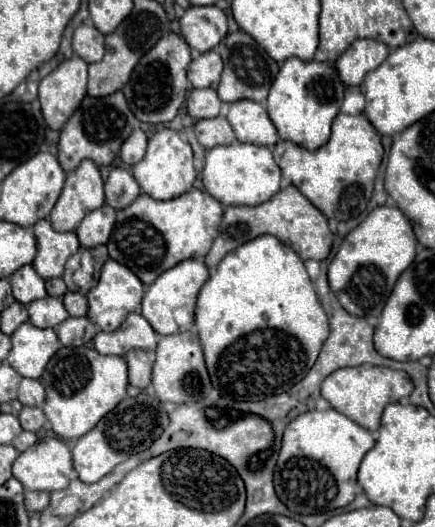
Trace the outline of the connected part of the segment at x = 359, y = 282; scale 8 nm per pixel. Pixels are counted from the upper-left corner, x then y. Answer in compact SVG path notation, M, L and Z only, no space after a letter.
M375 207L341 243L329 265L329 287L345 311L357 317L379 317L397 277L413 263L417 239L409 219L397 207Z

